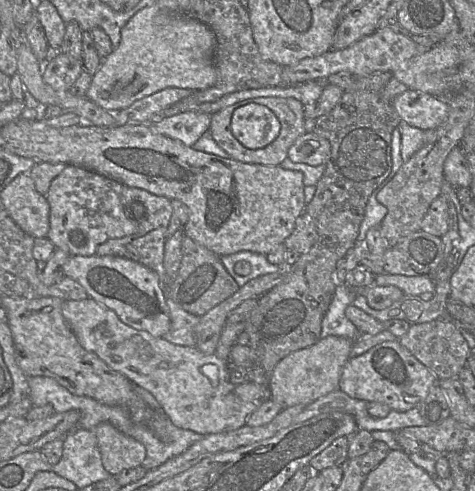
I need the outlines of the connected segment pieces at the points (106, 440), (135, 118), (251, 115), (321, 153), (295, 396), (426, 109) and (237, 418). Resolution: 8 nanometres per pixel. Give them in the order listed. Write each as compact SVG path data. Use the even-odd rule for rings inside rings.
M101 423L94 429L104 469L110 475L118 475L122 470L141 466L145 456L145 446L125 435L110 423Z
M165 88L132 103L129 107L114 113L115 124L150 123L156 115L176 102L189 97L193 92L184 88Z
M255 103L237 108L232 114L230 127L234 137L252 150L268 146L280 132L275 114L266 106Z
M306 132L289 148L287 158L294 163L319 166L326 163L330 151L331 145L327 139L313 132Z
M328 336L307 348L290 353L273 369L269 381L269 399L283 408L307 406L338 389L342 370L350 359L354 341L340 336Z
M412 89L396 96L392 105L401 121L423 131L439 128L448 116L444 98Z
M90 297L63 301L61 313L85 350L96 354L107 366L123 374L134 385L150 392L173 425L180 429L200 435L234 431L244 426L247 417L258 407L259 402L243 401L235 395L228 364L215 354L204 354L195 346L173 344L162 337L153 337L145 330L134 329L124 324L114 311Z

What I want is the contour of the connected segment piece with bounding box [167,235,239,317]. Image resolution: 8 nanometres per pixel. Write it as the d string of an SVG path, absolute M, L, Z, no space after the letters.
M183 236L181 264L176 277L173 280L170 278L167 297L187 312L201 317L238 289L239 286L222 265L219 256L190 237Z

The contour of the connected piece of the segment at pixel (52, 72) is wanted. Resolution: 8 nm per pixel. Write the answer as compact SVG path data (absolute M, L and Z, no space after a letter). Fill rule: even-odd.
M62 52L56 58L43 64L43 81L55 91L68 91L81 72L82 62Z

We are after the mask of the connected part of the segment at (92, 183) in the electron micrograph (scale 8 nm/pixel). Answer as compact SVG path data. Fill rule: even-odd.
M66 165L51 181L45 195L50 207L47 238L69 255L92 256L97 247L113 238L136 232L121 204L123 184L83 167Z

